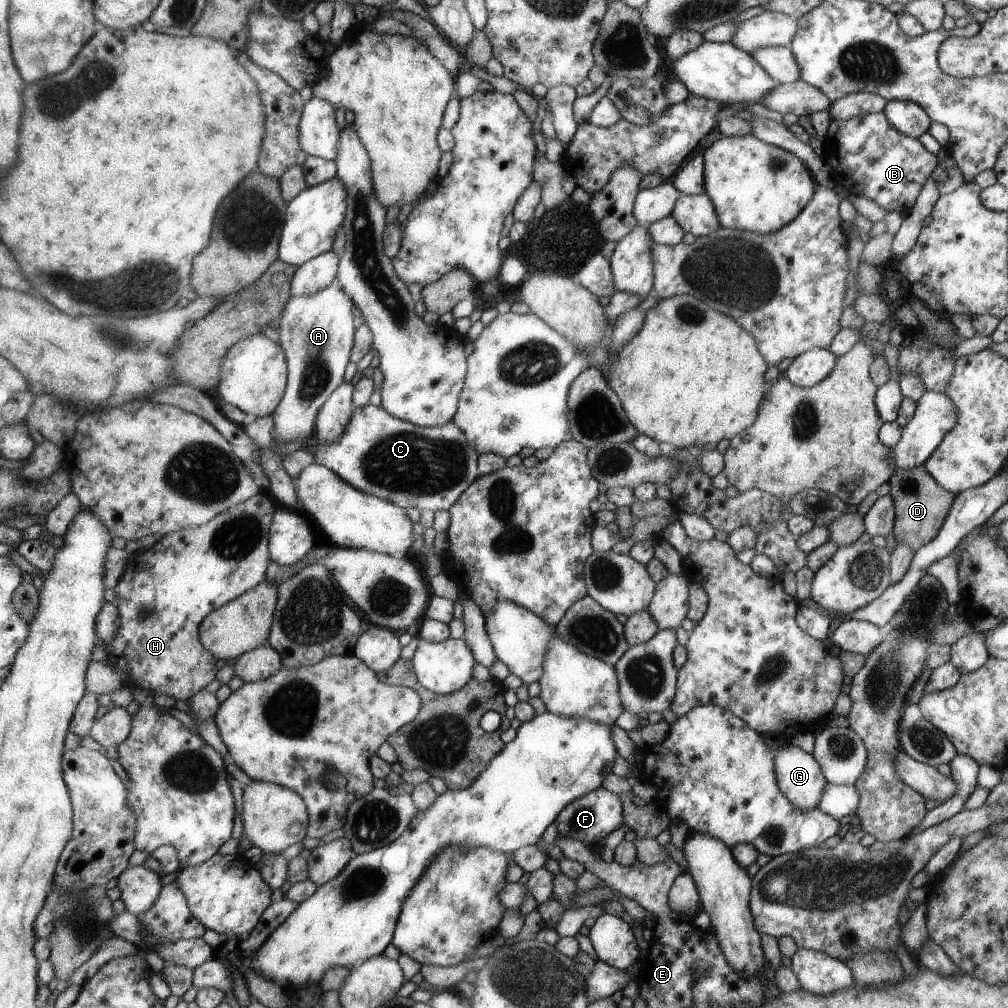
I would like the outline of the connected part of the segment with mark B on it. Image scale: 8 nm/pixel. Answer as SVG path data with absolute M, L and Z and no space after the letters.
M883 111L847 120L829 118L822 144L822 157L830 166L830 175L837 186L847 190L851 197L864 196L883 210L897 212L901 217L910 214L915 198L937 166L935 154L930 153L918 138L905 136L892 127Z

